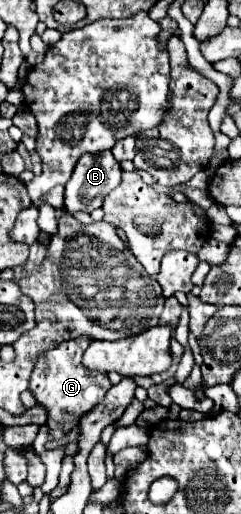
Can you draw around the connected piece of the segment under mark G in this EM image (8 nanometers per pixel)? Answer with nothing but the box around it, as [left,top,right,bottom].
[29,337,111,439]

